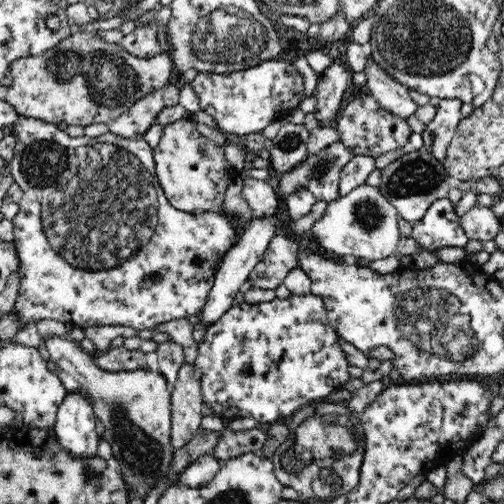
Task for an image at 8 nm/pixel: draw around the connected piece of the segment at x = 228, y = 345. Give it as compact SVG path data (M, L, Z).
M312 293L304 296L291 294L288 298L284 299L276 297L270 302L259 302L258 304L250 304L244 301L242 304L234 305L224 312L214 324L206 328L206 333L198 343L198 355L194 366L198 372L200 372L198 375L202 400L210 404L214 414L228 420L236 417L246 418L246 416L252 416L252 418L255 418L259 423L288 421L289 418L303 406L324 401L332 390L342 388L343 385L350 380L351 376L348 368L350 368L351 364L349 360L346 359L344 351L342 351L342 345L340 345L340 341L338 341L338 336L339 334L332 328L332 324L330 324L328 320L324 299Z

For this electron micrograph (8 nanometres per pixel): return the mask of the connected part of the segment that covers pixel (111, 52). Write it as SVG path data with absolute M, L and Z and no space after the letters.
M96 30L96 32L78 32L76 34L68 35L66 40L62 40L62 43L54 48L50 48L47 52L40 54L39 56L28 56L20 60L14 60L10 64L11 75L13 78L12 84L8 87L7 95L5 101L12 106L14 111L22 117L28 119L35 119L46 122L47 124L58 125L60 122L66 122L69 126L81 126L87 127L88 125L94 123L102 123L108 125L116 117L124 115L124 112L128 112L129 108L143 96L149 95L151 91L165 87L170 83L171 76L174 76L176 70L174 70L173 59L168 52L164 54L158 54L158 56L152 56L152 58L137 58L127 52L119 44L110 44L110 42L105 42L103 40L101 30Z

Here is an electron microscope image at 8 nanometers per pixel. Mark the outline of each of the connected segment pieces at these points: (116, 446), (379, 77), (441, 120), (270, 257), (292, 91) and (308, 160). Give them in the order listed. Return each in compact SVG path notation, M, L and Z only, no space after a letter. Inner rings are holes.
M50 335L46 340L43 341L46 345L48 352L50 353L50 360L56 365L56 373L60 377L60 380L63 382L63 385L66 387L67 392L78 392L82 393L90 403L92 403L92 408L94 409L94 414L96 415L97 420L100 420L104 425L105 431L103 438L110 443L112 449L112 457L114 457L114 465L122 479L126 480L126 487L128 487L128 499L130 501L134 500L136 497L145 499L148 493L156 488L157 486L167 483L169 479L167 476L173 471L171 467L171 462L173 460L174 449L172 449L172 443L170 443L170 428L171 428L171 392L169 391L169 384L165 379L165 376L161 372L153 372L150 369L134 369L132 371L118 371L118 372L108 372L102 370L96 363L92 364L92 357L89 353L83 350L79 345L70 341L68 339L61 338L60 336Z
M369 54L366 65L368 66L365 70L365 83L378 104L405 120L408 120L410 116L414 116L419 106L410 98L409 88L398 83L393 76L386 73L371 58L371 54Z
M458 98L441 100L434 120L425 125L426 128L421 134L423 152L430 153L440 161L444 160L448 144L456 135L458 124L462 120L462 103Z
M274 235L262 261L249 276L252 287L275 290L285 276L299 266L300 256L298 242L284 235Z
M278 59L268 60L253 68L233 73L199 72L190 85L198 95L201 110L214 119L217 129L226 136L236 139L243 139L250 133L262 132L275 120L282 121L289 111L299 108L299 104L306 98L302 75L295 70L294 64Z
M339 140L330 144L327 148L316 152L316 154L306 156L301 162L301 166L303 167L292 167L285 173L277 175L275 180L273 180L279 200L286 201L286 198L288 198L290 194L294 194L294 192L300 190L300 188L305 188L309 190L317 200L326 201L327 203L332 202L334 199L340 197L338 189L343 166L346 166L354 155L355 154L350 151L349 148L346 148L344 143Z

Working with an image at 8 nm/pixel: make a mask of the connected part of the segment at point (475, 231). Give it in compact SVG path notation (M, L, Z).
M477 204L460 217L461 227L469 239L486 242L492 240L501 229L501 219L490 207Z

